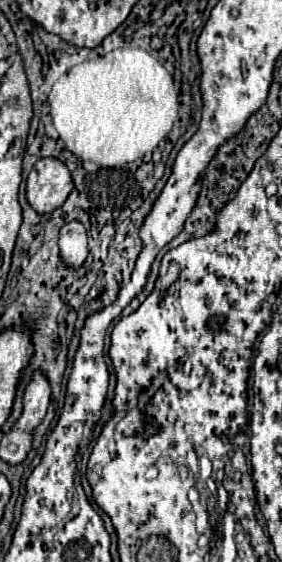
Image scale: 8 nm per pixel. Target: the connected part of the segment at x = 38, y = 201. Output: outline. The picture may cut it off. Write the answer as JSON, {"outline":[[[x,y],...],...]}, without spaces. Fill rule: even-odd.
{"outline":[[[47,156],[41,158],[27,178],[27,202],[39,212],[47,214],[63,206],[73,190],[73,176],[65,162]]]}

